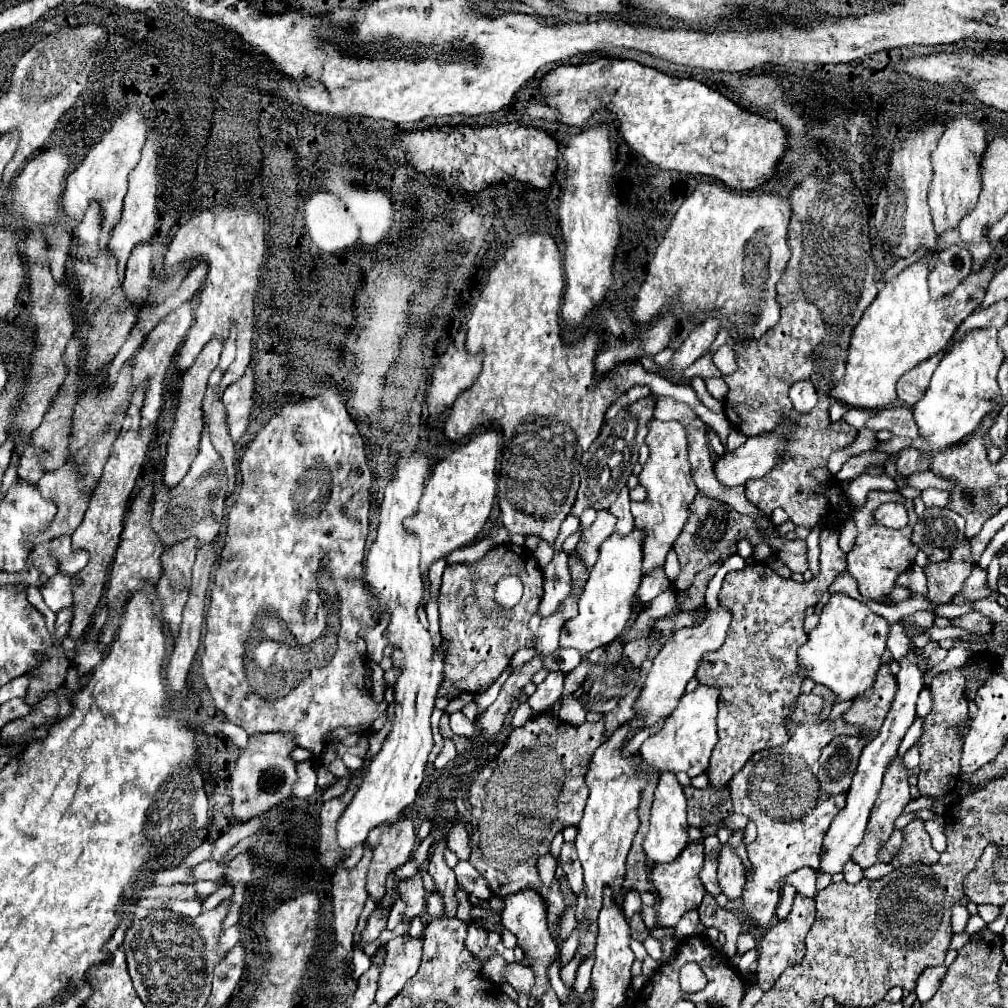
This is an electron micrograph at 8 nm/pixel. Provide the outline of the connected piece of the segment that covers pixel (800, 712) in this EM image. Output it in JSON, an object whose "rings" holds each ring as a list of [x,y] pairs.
{"rings":[[[801,694],[795,710],[789,716],[789,742],[781,750],[759,750],[745,762],[745,766],[729,780],[731,802],[737,814],[749,816],[757,824],[757,838],[747,846],[751,862],[747,870],[747,884],[741,894],[743,912],[755,926],[767,926],[781,900],[781,880],[809,866],[819,870],[821,844],[833,818],[845,808],[845,794],[825,796],[821,792],[815,770],[819,766],[821,750],[841,734],[861,734],[860,729],[839,718],[837,722],[817,724],[823,700],[815,694]]]}

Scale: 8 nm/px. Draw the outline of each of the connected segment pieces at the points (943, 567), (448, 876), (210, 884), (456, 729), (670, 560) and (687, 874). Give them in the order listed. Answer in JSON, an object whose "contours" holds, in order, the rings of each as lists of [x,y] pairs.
{"contours":[[[[965,538],[949,556],[945,562],[927,564],[923,568],[927,578],[927,600],[933,604],[947,604],[953,594],[957,594],[965,582],[965,578],[971,574],[973,564],[969,560],[971,556],[971,542]]],[[[441,838],[437,844],[435,844],[435,850],[427,862],[427,872],[431,874],[433,882],[435,882],[435,892],[443,896],[443,904],[445,904],[445,916],[447,918],[455,918],[457,914],[457,882],[455,882],[455,874],[453,870],[445,864],[443,860],[443,852],[447,850],[445,846],[445,840]]],[[[201,880],[195,883],[195,888],[197,891],[198,898],[206,898],[214,891],[222,888],[225,885],[224,880],[210,881],[210,880]]],[[[455,712],[450,715],[450,727],[456,735],[474,736],[475,729],[467,729],[467,725],[472,725],[471,722],[473,722],[473,720],[467,720],[467,716],[461,714],[461,712]]],[[[671,548],[667,555],[664,570],[670,586],[674,587],[674,582],[680,572],[680,564],[673,548]]],[[[691,842],[677,860],[669,862],[669,864],[655,864],[651,868],[651,882],[655,886],[655,890],[659,892],[659,922],[663,928],[673,928],[681,916],[693,908],[697,908],[703,900],[703,884],[699,880],[699,870],[703,868],[703,844],[701,842]]]]}

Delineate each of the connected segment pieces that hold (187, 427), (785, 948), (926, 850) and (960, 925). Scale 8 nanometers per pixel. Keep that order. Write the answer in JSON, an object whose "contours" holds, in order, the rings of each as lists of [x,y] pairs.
{"contours":[[[[213,338],[197,356],[195,364],[191,366],[189,372],[183,374],[181,378],[181,386],[177,392],[177,410],[175,410],[175,424],[171,428],[171,436],[167,442],[167,456],[165,456],[165,466],[163,466],[163,484],[167,488],[175,488],[185,474],[189,472],[189,466],[193,462],[193,458],[197,456],[199,450],[199,438],[203,432],[203,412],[201,412],[201,402],[203,402],[203,394],[205,394],[205,386],[207,386],[207,378],[209,374],[217,368],[219,364],[219,356],[221,356],[221,348],[223,344]]],[[[797,894],[789,918],[767,930],[767,934],[761,940],[761,950],[759,950],[759,958],[757,958],[757,984],[761,986],[763,992],[767,992],[777,982],[777,978],[781,976],[781,972],[787,966],[801,962],[801,958],[805,954],[805,936],[811,930],[813,922],[815,922],[815,900],[811,900],[803,894]]],[[[913,820],[903,828],[903,846],[897,850],[895,858],[891,860],[893,868],[909,866],[915,862],[921,864],[935,864],[939,860],[939,854],[931,846],[931,838],[923,828],[921,820]]],[[[955,904],[953,906],[953,916],[951,916],[951,924],[953,924],[953,932],[963,932],[965,926],[969,922],[969,912],[965,906]]]]}

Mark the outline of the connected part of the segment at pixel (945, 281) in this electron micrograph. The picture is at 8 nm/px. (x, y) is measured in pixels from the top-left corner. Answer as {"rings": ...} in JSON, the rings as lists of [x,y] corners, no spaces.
{"rings":[[[951,248],[941,250],[937,254],[937,262],[933,272],[929,272],[929,290],[931,298],[943,298],[945,294],[951,294],[973,270],[971,256],[967,250]]]}

